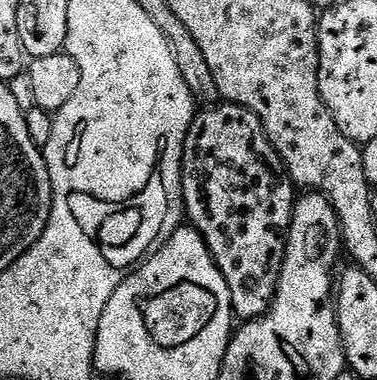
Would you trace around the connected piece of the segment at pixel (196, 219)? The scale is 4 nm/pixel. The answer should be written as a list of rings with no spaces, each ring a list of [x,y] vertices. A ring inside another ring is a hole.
[[[219,102],[217,105],[206,105],[206,107],[195,114],[192,125],[188,129],[188,137],[184,141],[184,149],[182,150],[182,185],[180,188],[180,203],[186,206],[186,215],[189,226],[195,227],[200,233],[200,237],[204,237],[204,241],[208,245],[208,249],[212,253],[212,257],[216,261],[216,265],[220,269],[220,273],[224,277],[224,281],[228,281],[228,293],[230,294],[230,309],[235,316],[239,315],[239,320],[249,321],[251,319],[261,319],[263,315],[269,311],[270,306],[274,304],[274,294],[278,292],[278,278],[282,272],[284,265],[284,257],[286,256],[286,235],[290,232],[290,222],[292,221],[292,213],[296,202],[296,188],[294,182],[290,180],[286,174],[286,167],[282,163],[282,158],[276,153],[276,149],[272,145],[272,141],[268,141],[268,137],[264,133],[264,125],[260,125],[260,121],[254,113],[248,109],[244,109],[235,103]]]

